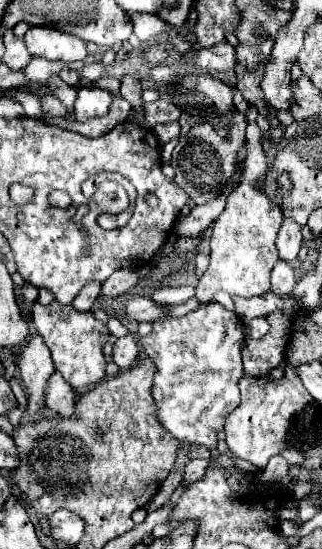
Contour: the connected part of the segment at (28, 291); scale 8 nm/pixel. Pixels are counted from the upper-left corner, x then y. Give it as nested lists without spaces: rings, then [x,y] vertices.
[[[24,284],[22,286],[22,300],[24,300],[24,312],[28,314],[28,318],[30,318],[30,310],[32,310],[32,306],[34,306],[34,302],[36,302],[36,298],[38,298],[38,288],[36,286],[32,286],[32,284]]]

